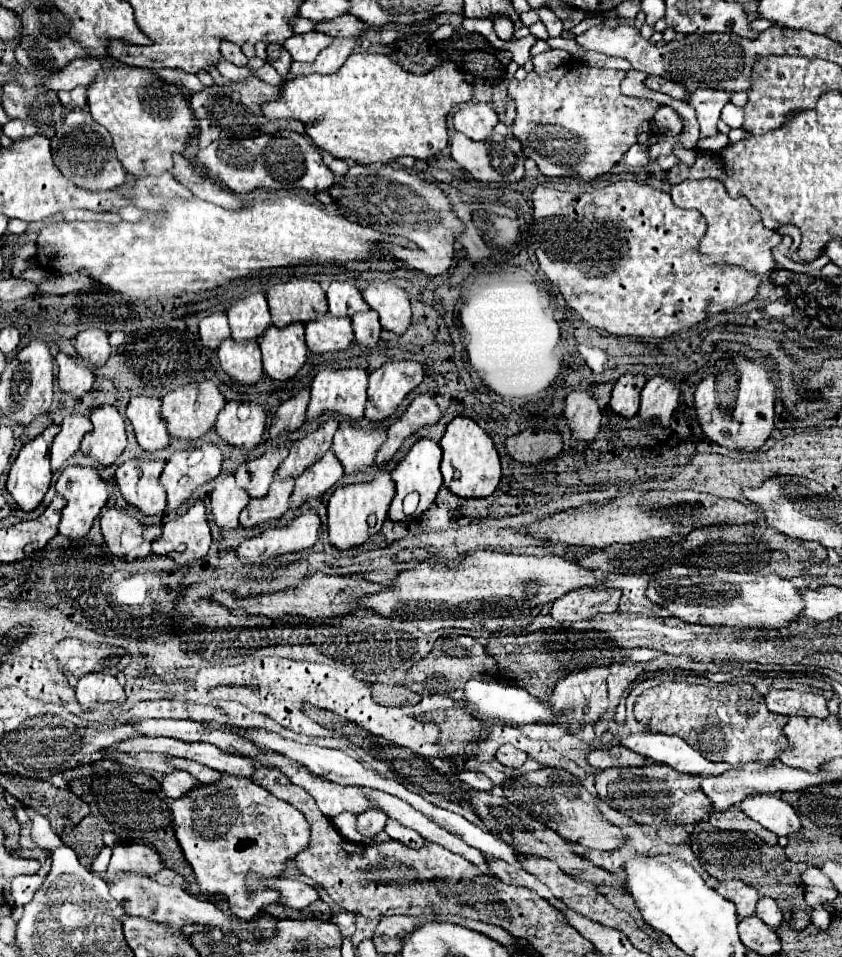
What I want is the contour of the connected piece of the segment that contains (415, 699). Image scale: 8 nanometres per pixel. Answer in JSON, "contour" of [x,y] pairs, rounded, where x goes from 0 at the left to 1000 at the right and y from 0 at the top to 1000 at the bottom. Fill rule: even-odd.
{"contour":[[[442,715],[442,729],[456,738],[492,738],[499,734],[499,727],[482,717],[463,717],[463,715]]]}

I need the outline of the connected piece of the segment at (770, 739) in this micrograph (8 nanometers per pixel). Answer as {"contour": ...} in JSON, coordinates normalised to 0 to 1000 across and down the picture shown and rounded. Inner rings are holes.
{"contour":[[[784,713],[765,721],[753,736],[753,748],[772,763],[784,767],[810,769],[822,782],[834,786],[846,796],[865,796],[879,803],[891,794],[919,796],[922,788],[933,782],[929,765],[936,748],[917,746],[910,740],[905,725],[893,715],[815,715],[815,713]]]}

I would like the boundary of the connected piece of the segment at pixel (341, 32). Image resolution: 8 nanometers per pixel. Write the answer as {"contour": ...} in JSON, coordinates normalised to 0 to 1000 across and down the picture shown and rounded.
{"contour":[[[406,15],[394,21],[375,23],[375,33],[385,33],[390,38],[428,38],[435,29],[437,27],[430,21],[416,15]]]}

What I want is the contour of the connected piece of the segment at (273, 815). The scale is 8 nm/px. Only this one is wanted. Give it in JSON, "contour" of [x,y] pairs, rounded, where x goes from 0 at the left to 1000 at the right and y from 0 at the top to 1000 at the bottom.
{"contour":[[[261,807],[259,817],[235,819],[219,832],[209,834],[204,838],[204,857],[207,857],[209,878],[223,903],[230,909],[238,932],[249,938],[257,938],[257,936],[266,938],[276,955],[297,955],[297,959],[302,959],[314,947],[328,943],[330,932],[325,932],[323,928],[302,928],[302,932],[297,932],[297,928],[292,928],[292,922],[290,922],[292,911],[309,911],[311,915],[330,917],[333,911],[340,907],[340,899],[349,897],[359,886],[363,886],[368,876],[366,859],[356,846],[347,844],[337,836],[325,834],[299,815],[287,811],[276,811],[268,807]]]}

